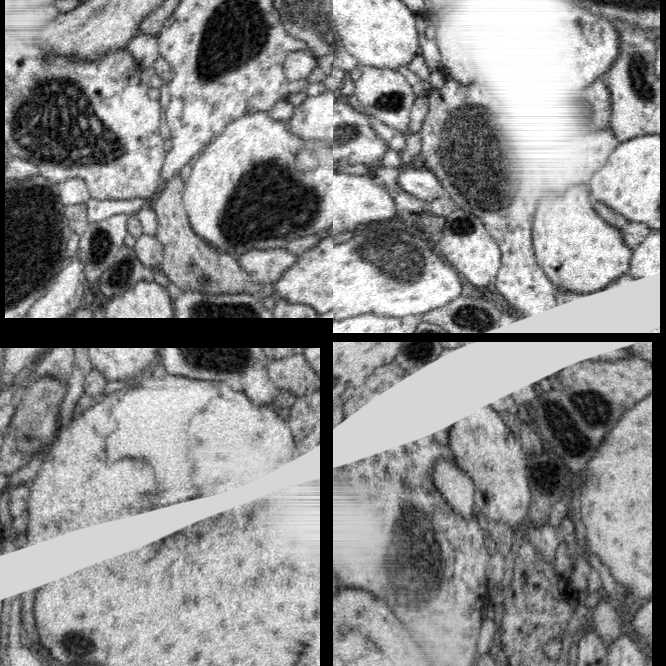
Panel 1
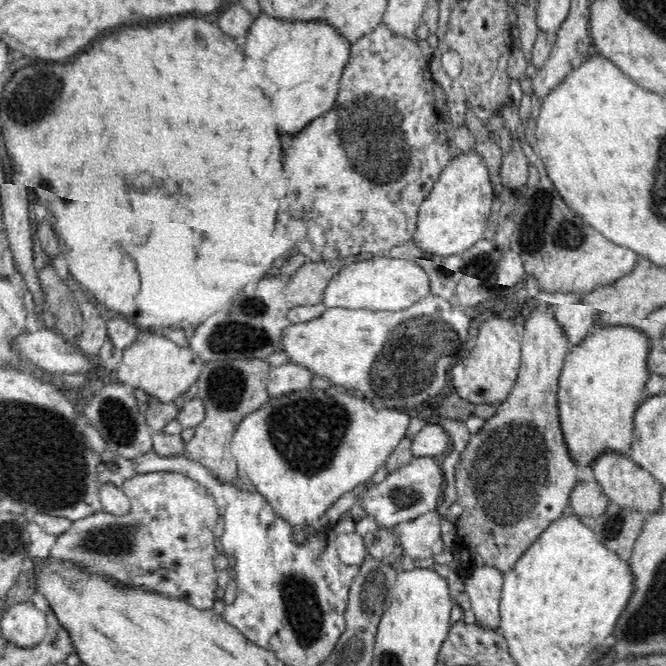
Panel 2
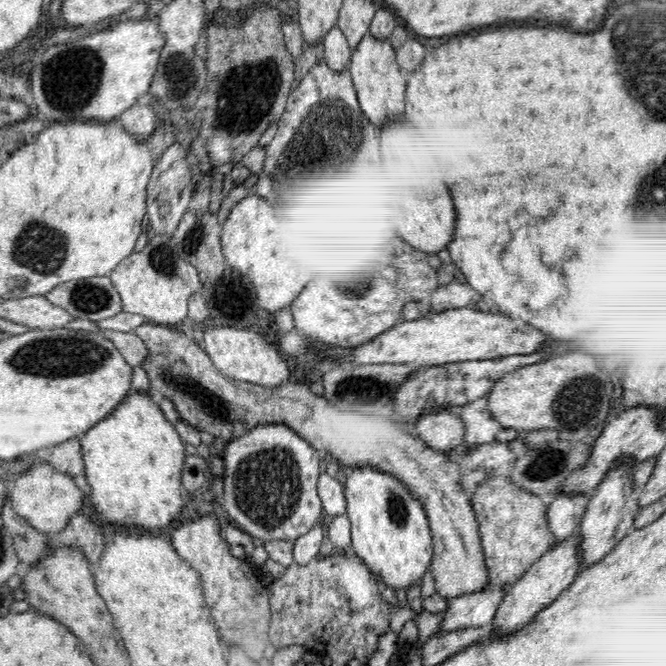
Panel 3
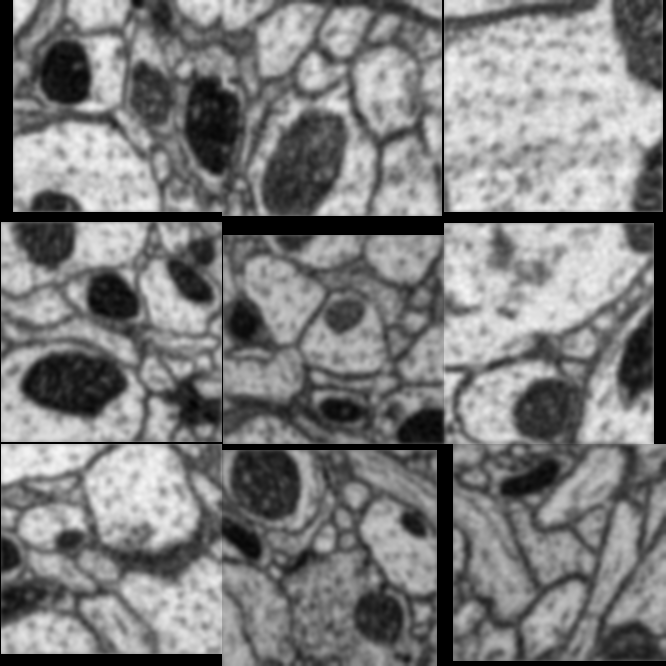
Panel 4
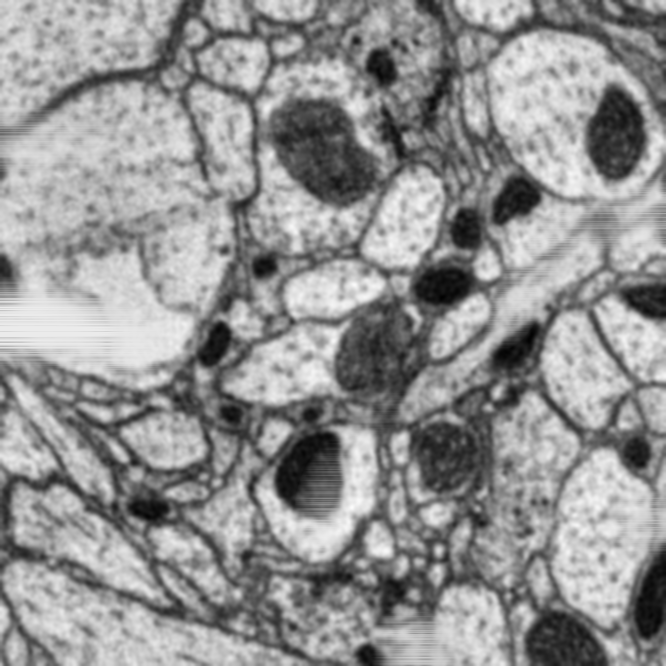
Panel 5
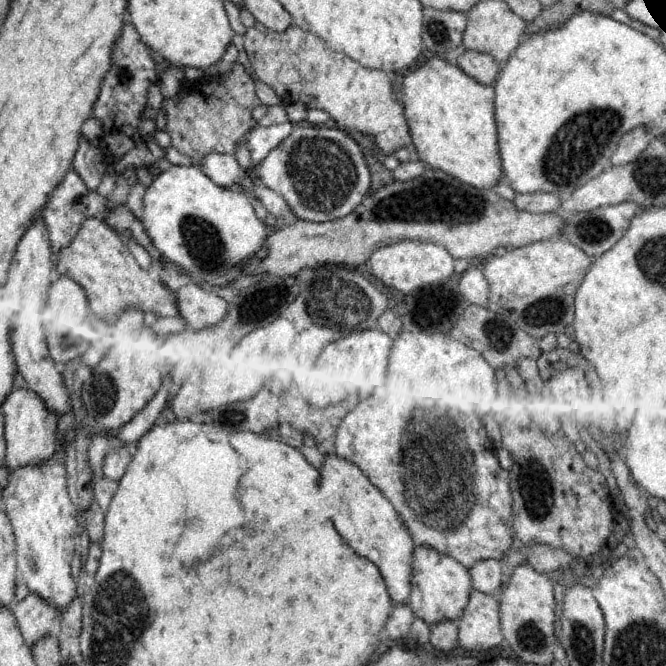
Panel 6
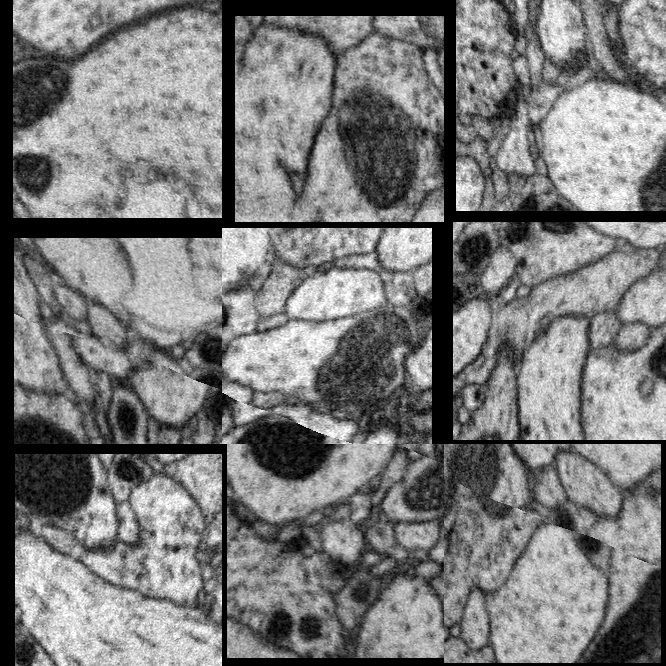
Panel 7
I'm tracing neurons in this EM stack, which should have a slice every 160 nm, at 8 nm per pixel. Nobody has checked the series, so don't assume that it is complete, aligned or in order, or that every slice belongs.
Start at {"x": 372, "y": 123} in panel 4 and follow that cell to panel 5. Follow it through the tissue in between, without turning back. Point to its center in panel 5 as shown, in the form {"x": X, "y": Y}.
{"x": 241, "y": 64}

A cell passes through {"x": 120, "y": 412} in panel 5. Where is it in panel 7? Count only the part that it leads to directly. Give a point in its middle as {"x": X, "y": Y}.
{"x": 93, "y": 353}

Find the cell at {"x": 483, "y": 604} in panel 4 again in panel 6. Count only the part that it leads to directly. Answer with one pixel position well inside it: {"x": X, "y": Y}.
{"x": 65, "y": 212}

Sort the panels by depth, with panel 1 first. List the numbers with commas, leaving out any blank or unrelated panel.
1, 2, 7, 5, 6, 3, 4

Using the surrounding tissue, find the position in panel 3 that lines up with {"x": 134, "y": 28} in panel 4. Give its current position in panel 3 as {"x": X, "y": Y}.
{"x": 170, "y": 25}

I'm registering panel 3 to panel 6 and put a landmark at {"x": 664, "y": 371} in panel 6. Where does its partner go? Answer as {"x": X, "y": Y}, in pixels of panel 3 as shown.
{"x": 82, "y": 148}

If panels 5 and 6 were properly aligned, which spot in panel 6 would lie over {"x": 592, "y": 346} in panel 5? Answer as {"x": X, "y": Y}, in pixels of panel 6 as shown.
{"x": 503, "y": 147}

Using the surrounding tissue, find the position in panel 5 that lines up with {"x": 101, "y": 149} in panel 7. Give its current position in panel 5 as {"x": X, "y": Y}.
{"x": 55, "y": 229}

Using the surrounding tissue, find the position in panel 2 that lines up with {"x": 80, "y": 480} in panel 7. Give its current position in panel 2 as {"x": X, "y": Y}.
{"x": 60, "y": 473}

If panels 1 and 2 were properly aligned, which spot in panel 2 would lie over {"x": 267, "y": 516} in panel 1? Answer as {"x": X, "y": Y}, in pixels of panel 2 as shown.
{"x": 240, "y": 187}

